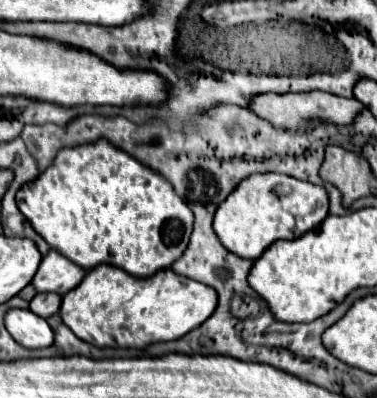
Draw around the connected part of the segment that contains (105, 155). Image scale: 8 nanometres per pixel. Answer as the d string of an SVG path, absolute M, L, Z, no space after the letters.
M108 139L62 149L46 171L20 187L16 203L48 245L76 265L92 269L100 263L108 263L136 277L148 277L160 269L172 267L172 263L186 251L194 223L190 207L176 195L172 185L160 173L136 161Z

